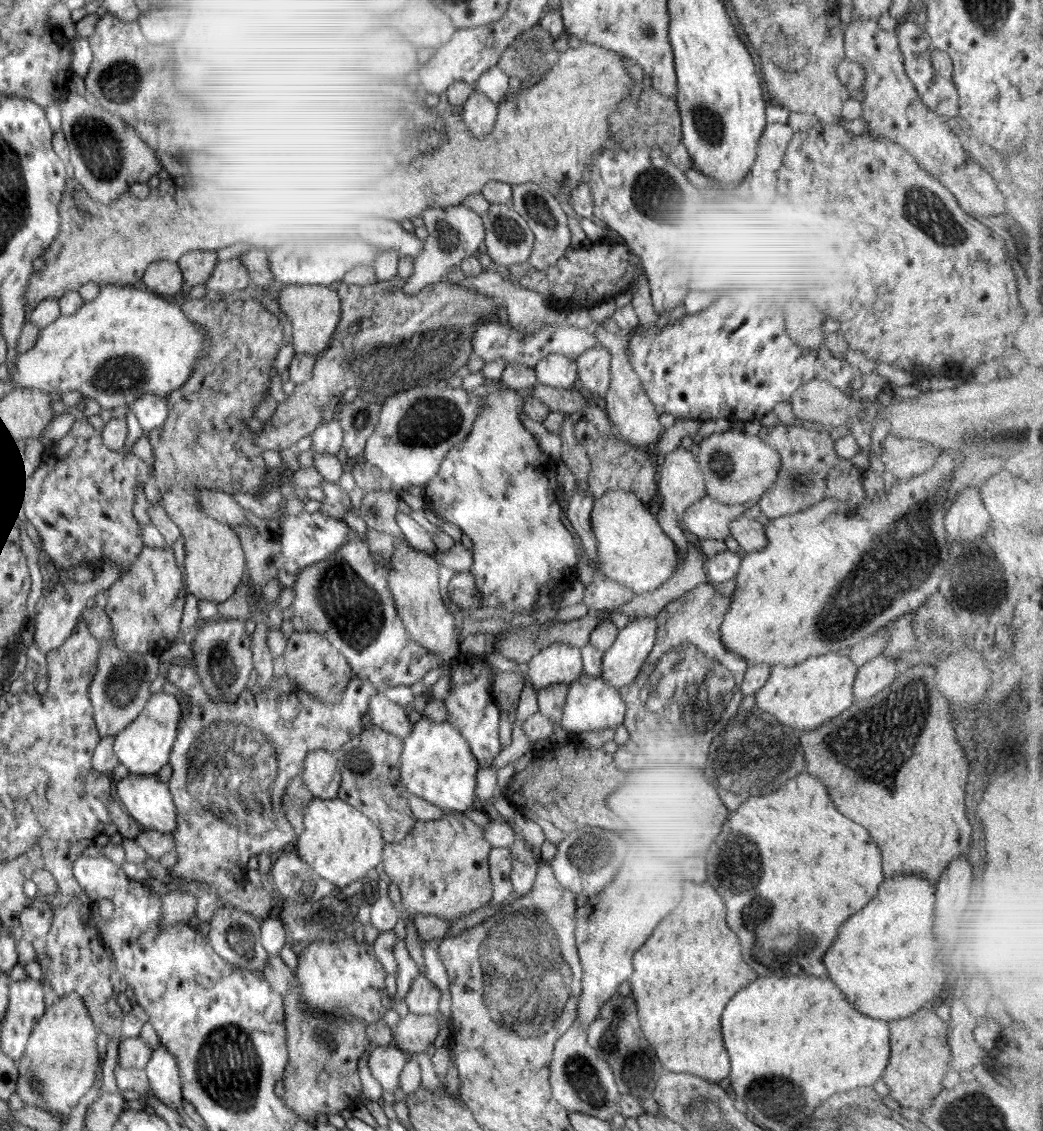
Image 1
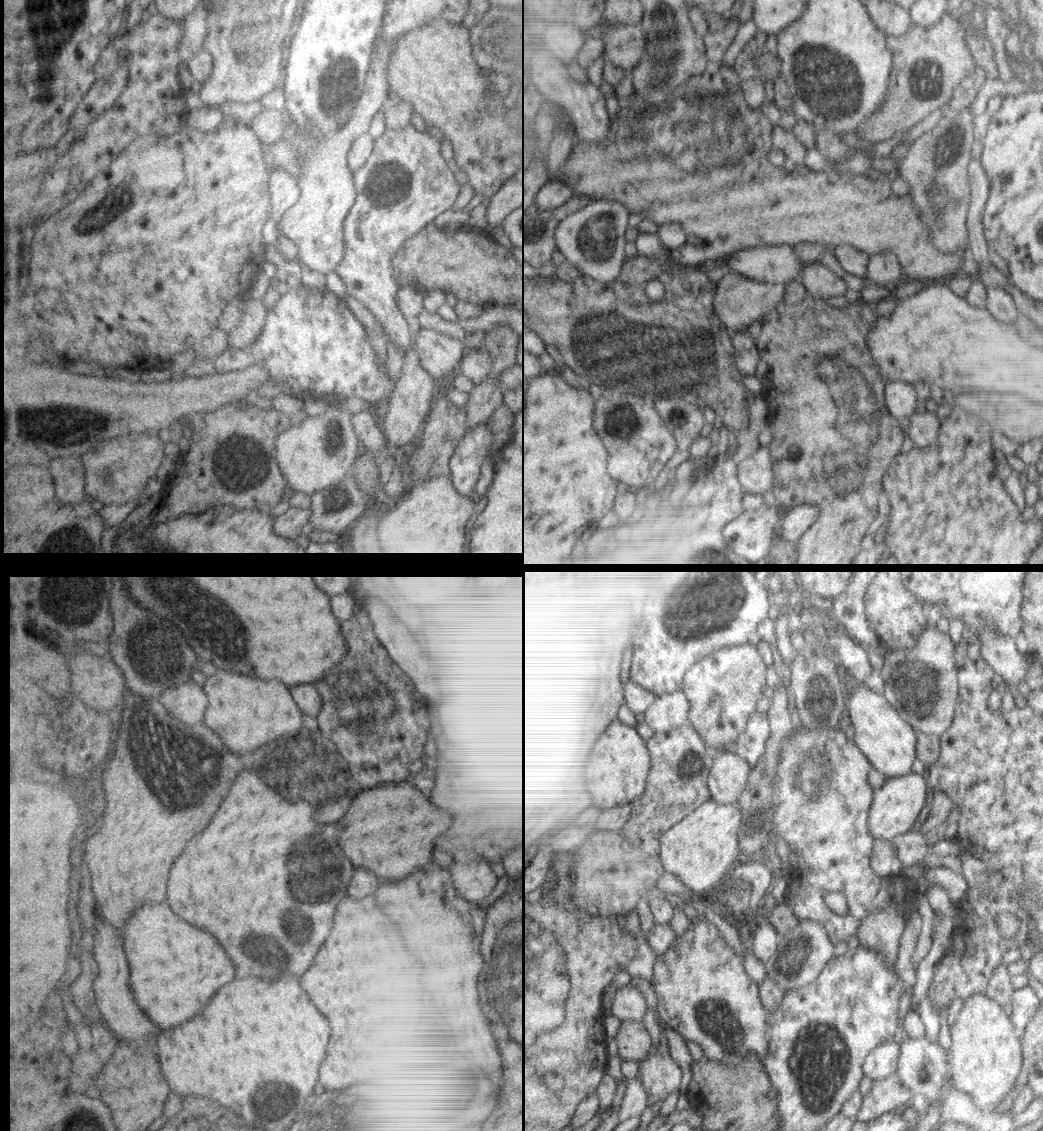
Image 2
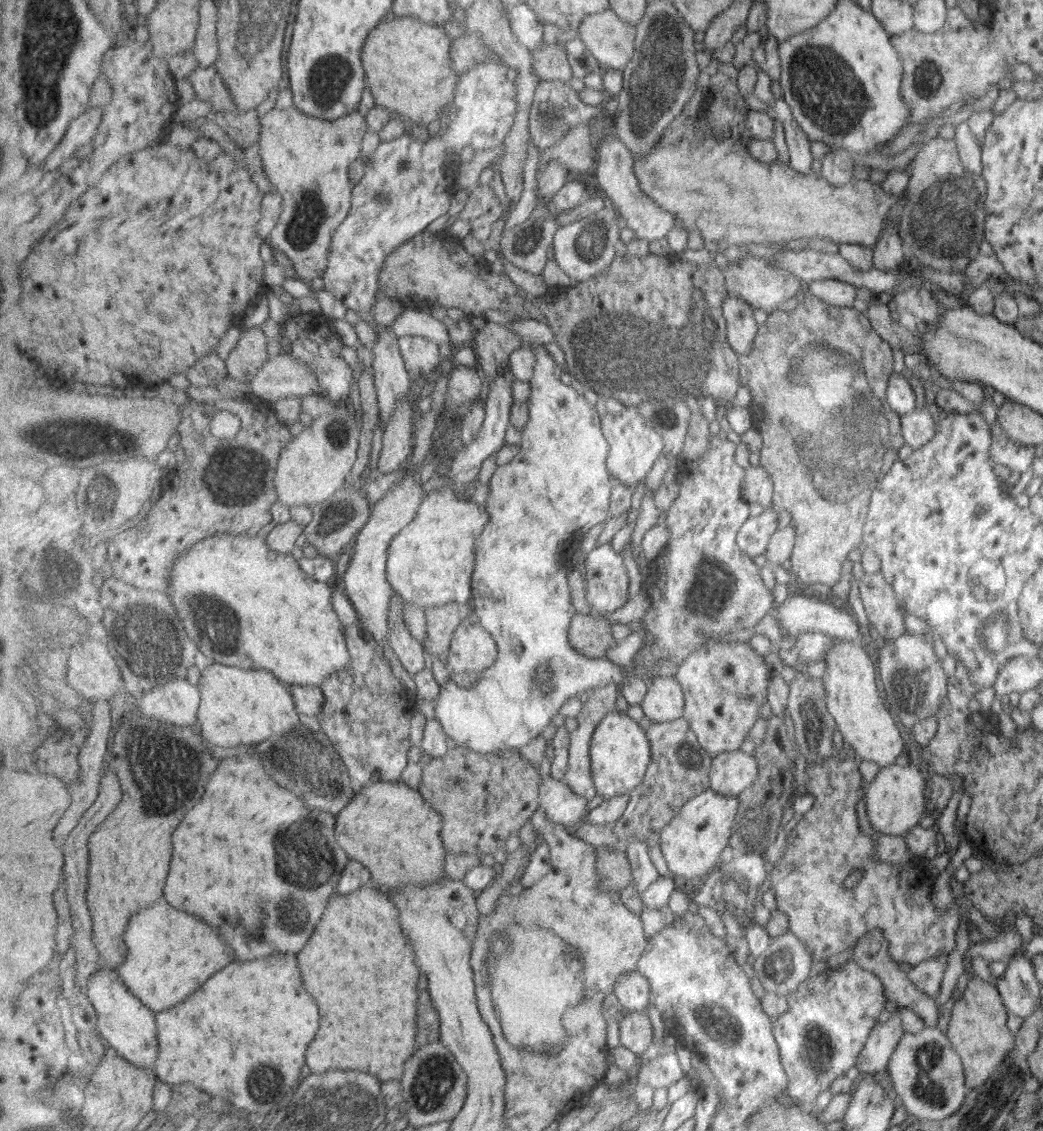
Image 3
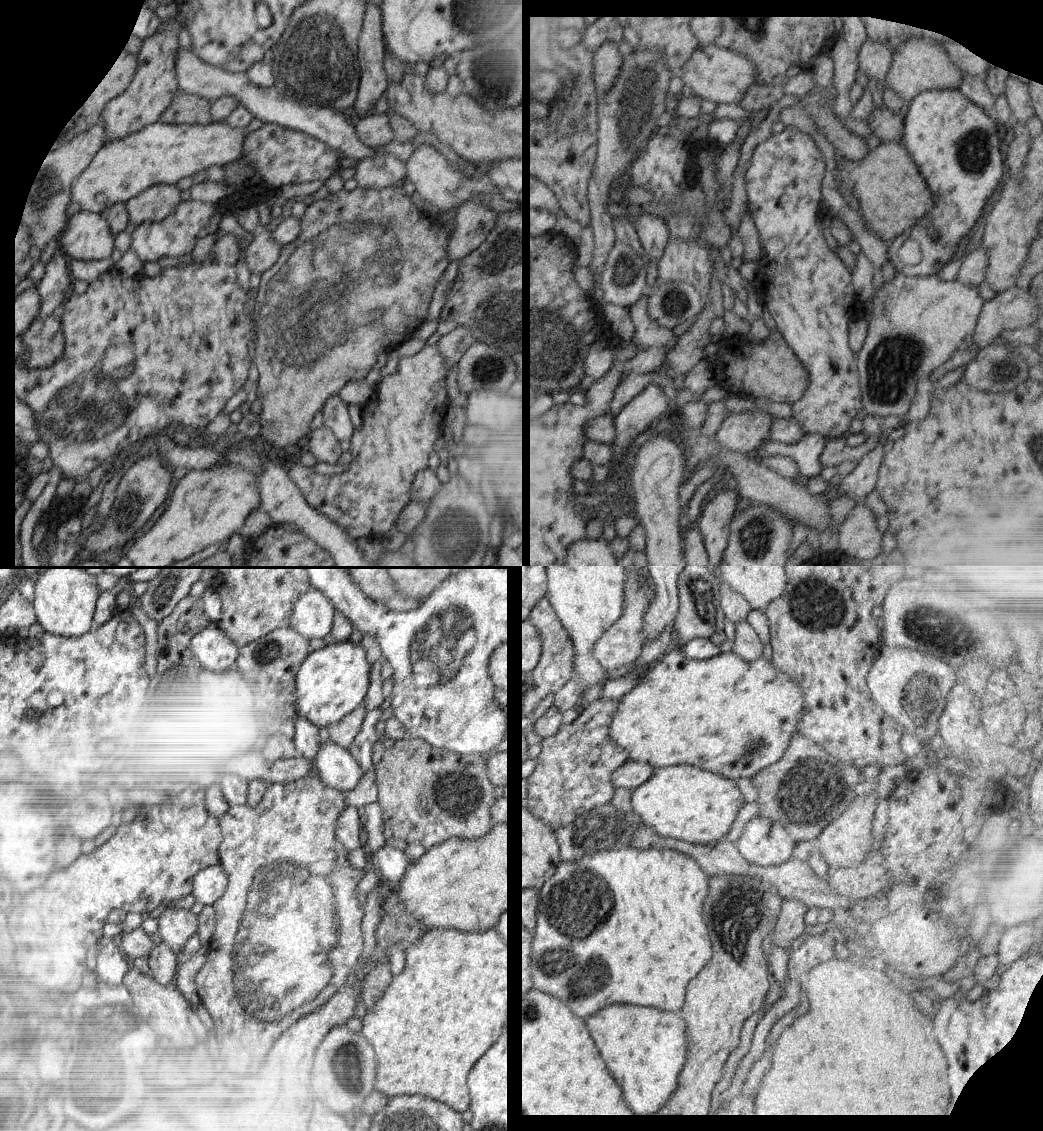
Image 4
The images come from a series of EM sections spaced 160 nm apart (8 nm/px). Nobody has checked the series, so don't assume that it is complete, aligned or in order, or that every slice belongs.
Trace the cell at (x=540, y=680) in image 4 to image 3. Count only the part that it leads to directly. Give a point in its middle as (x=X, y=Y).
(x=442, y=621)

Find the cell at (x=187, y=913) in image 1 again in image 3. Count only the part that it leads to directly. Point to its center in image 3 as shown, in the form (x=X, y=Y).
(x=871, y=953)

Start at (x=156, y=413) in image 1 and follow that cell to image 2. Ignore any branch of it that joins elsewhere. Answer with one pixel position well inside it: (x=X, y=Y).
(x=902, y=402)

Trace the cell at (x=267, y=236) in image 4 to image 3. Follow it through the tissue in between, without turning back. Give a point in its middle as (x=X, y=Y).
(x=918, y=427)

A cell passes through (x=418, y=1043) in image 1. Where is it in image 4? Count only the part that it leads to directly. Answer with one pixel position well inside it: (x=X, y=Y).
(x=175, y=925)

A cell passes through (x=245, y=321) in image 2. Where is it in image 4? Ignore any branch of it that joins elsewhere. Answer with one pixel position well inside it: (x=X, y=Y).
(x=859, y=536)

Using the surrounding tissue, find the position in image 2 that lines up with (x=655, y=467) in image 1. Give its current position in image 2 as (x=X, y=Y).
(x=391, y=454)

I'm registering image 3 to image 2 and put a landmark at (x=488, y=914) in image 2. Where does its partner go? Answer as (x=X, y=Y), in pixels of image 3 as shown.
(x=478, y=903)

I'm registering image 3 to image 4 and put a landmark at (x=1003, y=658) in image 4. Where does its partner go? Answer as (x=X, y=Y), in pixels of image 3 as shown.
(x=44, y=435)

